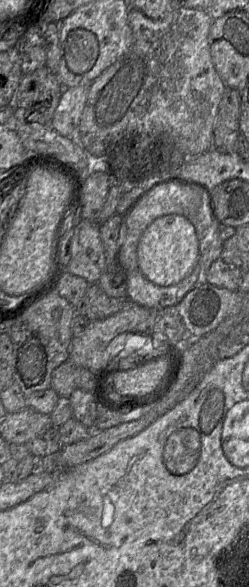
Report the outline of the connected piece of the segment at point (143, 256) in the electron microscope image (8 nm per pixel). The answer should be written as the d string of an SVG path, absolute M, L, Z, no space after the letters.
M167 214L155 219L141 234L136 267L152 283L170 286L186 278L199 259L199 243L193 224L186 217Z

